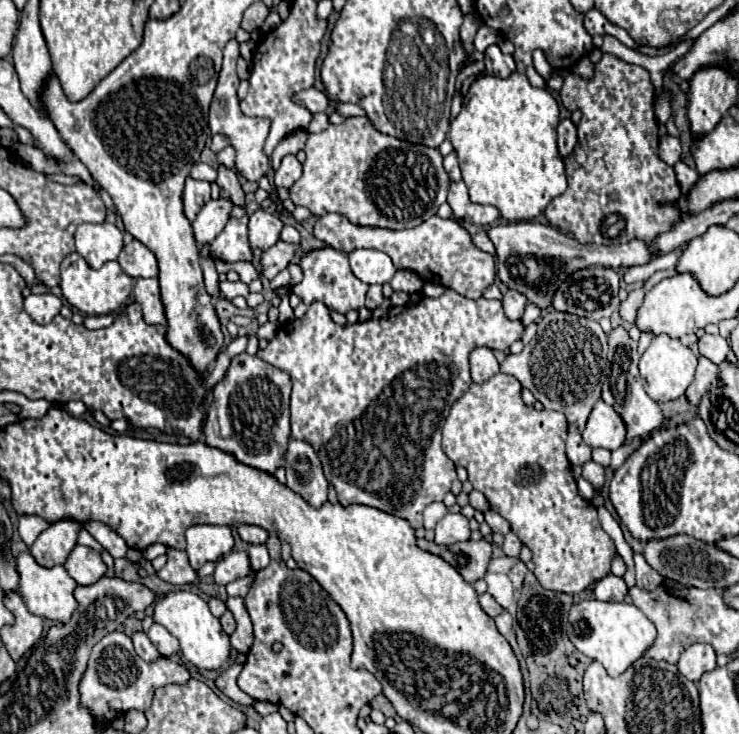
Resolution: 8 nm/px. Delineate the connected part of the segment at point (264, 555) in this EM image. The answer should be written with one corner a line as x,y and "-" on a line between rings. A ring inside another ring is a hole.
251,545
249,547
249,559
251,559
251,567
255,571
263,569
269,565
269,551
265,545

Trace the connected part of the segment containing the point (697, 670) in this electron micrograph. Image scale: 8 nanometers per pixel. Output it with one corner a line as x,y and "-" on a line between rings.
695,643
687,651
683,651
677,667
679,667
679,671
687,679
691,679
691,681
697,683
703,673
713,671
717,667
717,663
715,663
715,651
713,651
711,645

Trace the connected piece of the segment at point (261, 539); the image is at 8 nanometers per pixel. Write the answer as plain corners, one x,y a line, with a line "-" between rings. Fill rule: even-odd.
239,525
239,535
247,543
265,543
269,533
257,525

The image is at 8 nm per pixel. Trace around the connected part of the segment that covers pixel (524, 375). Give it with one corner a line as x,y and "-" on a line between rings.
543,313
537,319
537,337
519,355
507,355
501,363
501,373
513,375
523,387
527,387
543,407
555,407
565,413
569,423
567,435
567,457
571,465
583,465
591,461
591,447
583,441
583,425
601,397
603,371
597,355
605,355
607,335
601,325
593,319
571,315
571,313

